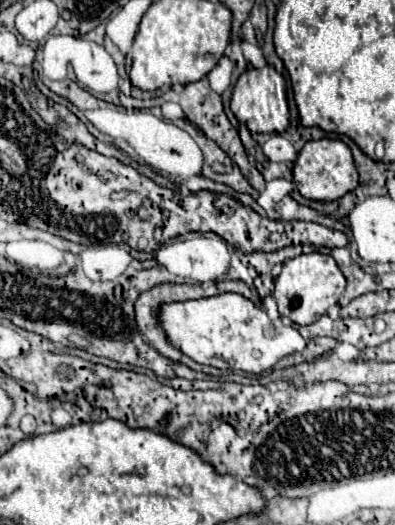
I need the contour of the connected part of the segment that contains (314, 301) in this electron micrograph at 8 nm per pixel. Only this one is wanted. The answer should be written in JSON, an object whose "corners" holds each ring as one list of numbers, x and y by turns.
{"corners":[[309,253,299,255,283,263,281,275,275,279,273,297,277,301,279,313,289,317,297,325,309,325,317,317,325,315,331,305,335,305,345,289,345,277,331,255]]}

